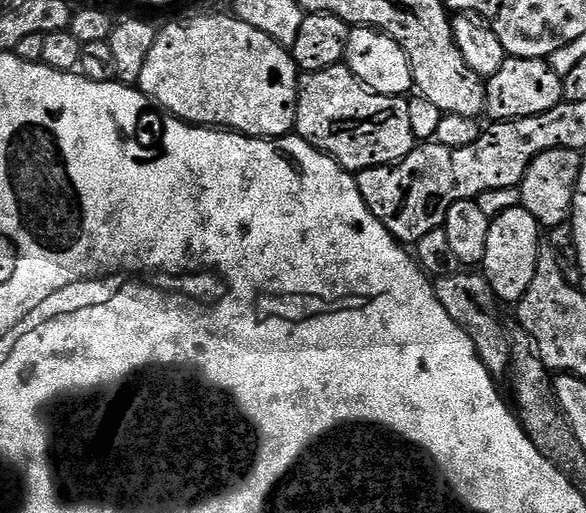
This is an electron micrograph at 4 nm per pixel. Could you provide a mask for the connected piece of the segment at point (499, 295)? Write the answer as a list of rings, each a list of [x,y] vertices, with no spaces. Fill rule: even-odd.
[[[511,208],[495,217],[486,238],[486,258],[482,265],[482,275],[492,288],[497,301],[504,300],[509,306],[515,305],[530,290],[538,266],[542,247],[542,229],[539,222],[524,208]]]

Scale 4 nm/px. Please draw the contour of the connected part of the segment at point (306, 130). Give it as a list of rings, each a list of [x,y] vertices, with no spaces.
[[[344,62],[301,75],[294,132],[353,174],[367,168],[398,164],[418,144],[410,126],[408,100],[403,96],[383,96],[370,91]]]

